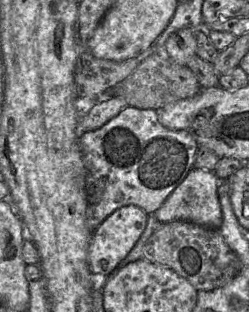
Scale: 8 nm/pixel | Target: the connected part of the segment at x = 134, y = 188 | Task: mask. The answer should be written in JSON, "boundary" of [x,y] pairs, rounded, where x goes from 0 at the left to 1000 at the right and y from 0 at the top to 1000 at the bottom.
{"boundary":[[[506,340],[410,407],[341,423],[321,442],[321,471],[345,542],[345,715],[353,731],[378,740],[490,660],[554,660],[594,689],[635,673],[779,535],[795,458],[751,417],[687,417],[659,407],[635,385],[627,353]]]}

